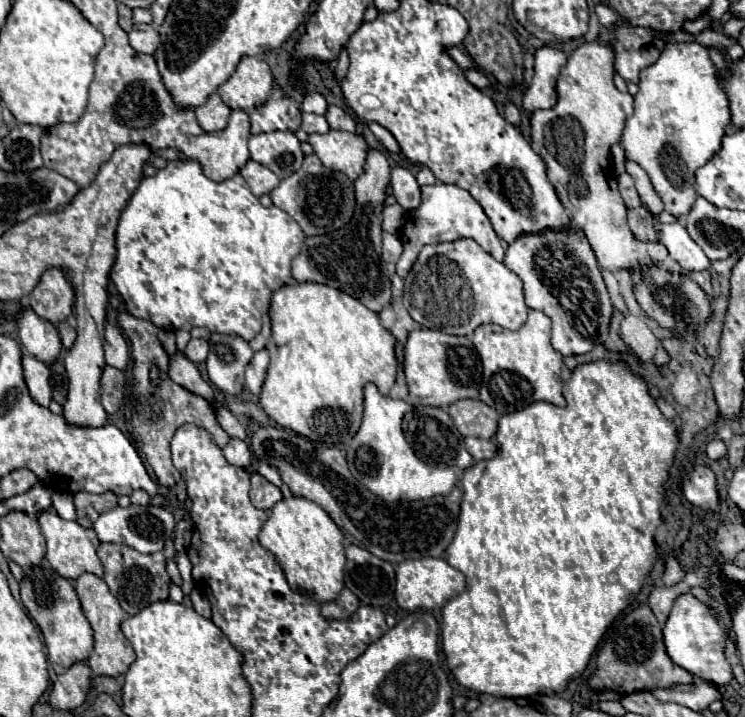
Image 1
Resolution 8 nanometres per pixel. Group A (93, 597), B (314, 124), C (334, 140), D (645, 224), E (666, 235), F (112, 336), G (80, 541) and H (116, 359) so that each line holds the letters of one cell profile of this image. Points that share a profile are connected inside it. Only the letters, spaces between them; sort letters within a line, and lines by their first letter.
A
B
C
D
E
F H
G

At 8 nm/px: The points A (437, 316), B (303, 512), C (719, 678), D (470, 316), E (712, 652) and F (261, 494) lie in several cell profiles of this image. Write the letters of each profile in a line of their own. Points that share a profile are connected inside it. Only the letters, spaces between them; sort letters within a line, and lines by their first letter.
A D
B
C E
F

